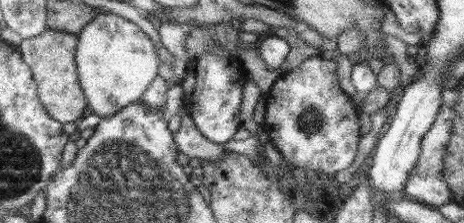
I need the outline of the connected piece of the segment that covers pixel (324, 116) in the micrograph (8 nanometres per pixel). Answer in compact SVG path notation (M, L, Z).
M312 55L293 70L282 73L268 91L264 116L270 142L286 162L322 171L330 178L354 162L362 138L358 110L340 89L338 69L340 64L333 55Z

